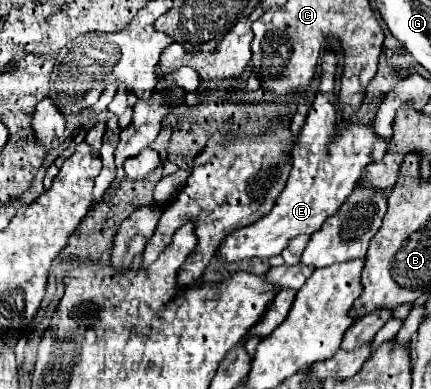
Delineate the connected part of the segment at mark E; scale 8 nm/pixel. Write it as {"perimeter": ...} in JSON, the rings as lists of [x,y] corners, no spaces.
{"perimeter":[[[329,48],[321,58],[321,78],[315,100],[309,108],[305,126],[297,146],[293,148],[293,170],[287,180],[285,190],[277,198],[271,212],[259,218],[255,224],[231,232],[219,248],[223,262],[237,262],[247,258],[271,258],[283,252],[291,238],[299,234],[313,234],[321,224],[333,216],[339,206],[345,202],[349,192],[353,192],[357,180],[361,180],[365,166],[373,160],[381,160],[387,150],[387,140],[375,136],[371,126],[365,124],[337,124],[337,106],[335,106],[335,72],[337,72],[337,54]]]}

